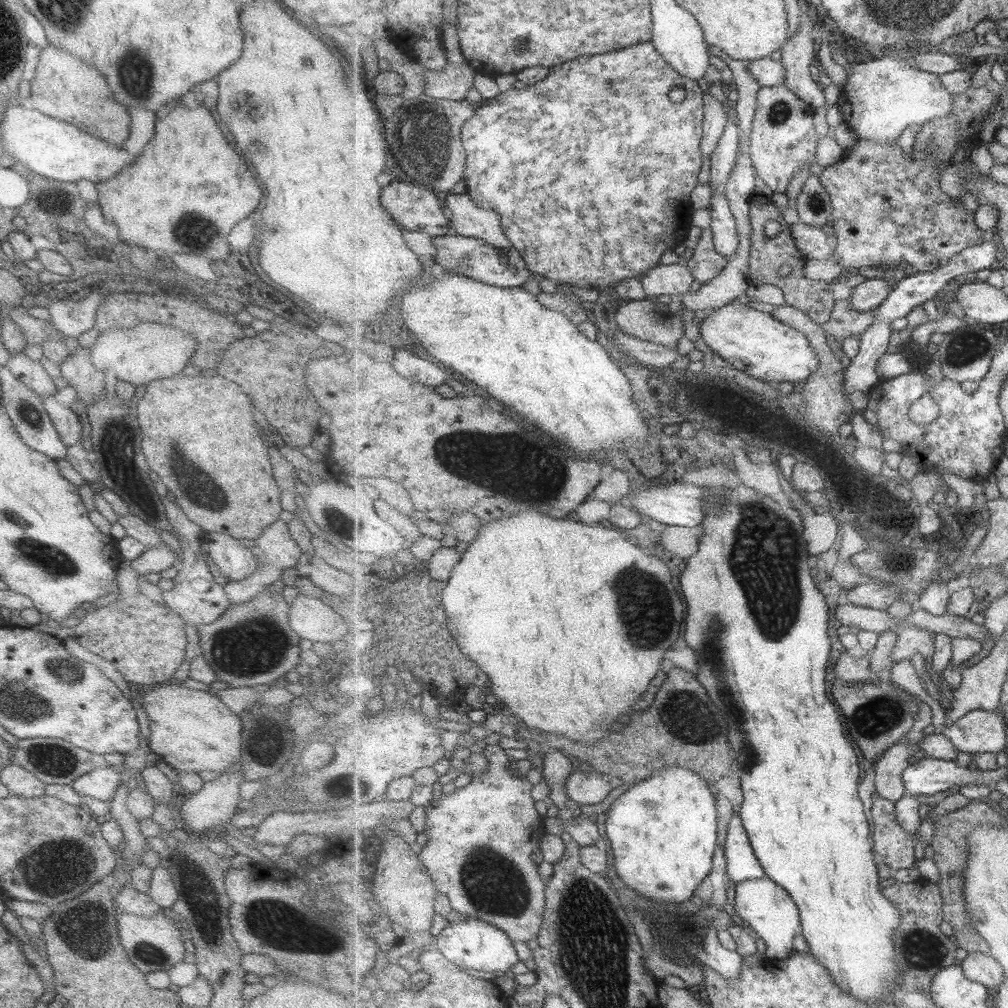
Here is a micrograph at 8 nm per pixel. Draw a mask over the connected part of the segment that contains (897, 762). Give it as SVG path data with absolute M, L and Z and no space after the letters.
M903 738L887 750L884 756L878 758L871 768L876 787L875 792L894 803L909 794L904 783L904 774L911 766L909 760L915 756L915 751L921 748L921 742L915 746Z

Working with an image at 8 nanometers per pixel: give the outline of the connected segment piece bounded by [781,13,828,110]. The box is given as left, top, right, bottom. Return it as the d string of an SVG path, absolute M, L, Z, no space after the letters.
M813 15L803 18L801 26L783 46L781 61L785 65L787 80L785 86L799 98L805 100L817 110L827 106L827 98L820 84L811 76L811 66L818 64L818 48L816 26L819 20Z

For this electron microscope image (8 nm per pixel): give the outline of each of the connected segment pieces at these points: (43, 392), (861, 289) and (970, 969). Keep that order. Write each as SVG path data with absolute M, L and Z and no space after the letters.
M22 352L10 354L5 367L19 382L41 396L51 396L56 393L53 379L45 373L39 361L31 361Z
M888 276L882 279L866 279L853 289L850 299L857 310L875 310L875 308L880 308L893 291L894 284Z
M967 952L963 954L960 962L967 978L973 982L983 983L992 991L1006 981L1006 970L991 954Z

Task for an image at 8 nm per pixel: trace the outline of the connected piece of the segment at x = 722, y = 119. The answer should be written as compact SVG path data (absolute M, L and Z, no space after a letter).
M709 92L703 94L703 99L705 99L704 135L702 138L703 156L705 156L705 160L711 160L729 121L725 104L721 104Z

